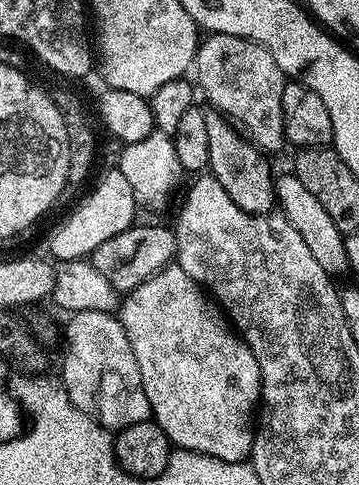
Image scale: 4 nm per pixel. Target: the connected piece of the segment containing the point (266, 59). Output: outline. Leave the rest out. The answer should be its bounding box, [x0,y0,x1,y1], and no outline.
[194,34,289,154]

